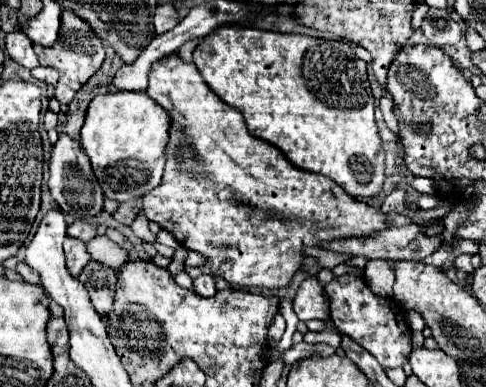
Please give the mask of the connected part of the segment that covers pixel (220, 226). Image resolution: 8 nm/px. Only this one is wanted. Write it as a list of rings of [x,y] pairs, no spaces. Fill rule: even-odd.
[[[178,53],[160,59],[150,67],[148,91],[158,105],[172,117],[170,145],[166,151],[166,169],[162,183],[144,195],[144,213],[148,221],[172,233],[180,245],[200,253],[206,263],[192,267],[190,277],[202,273],[222,277],[238,287],[286,287],[292,275],[300,269],[302,249],[320,245],[322,241],[364,237],[388,227],[388,219],[376,207],[352,199],[342,187],[320,173],[294,169],[274,145],[248,133],[242,113],[226,105],[202,79],[194,63],[184,63]]]

